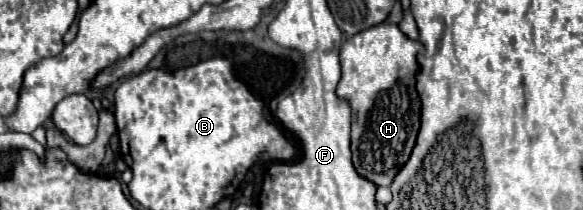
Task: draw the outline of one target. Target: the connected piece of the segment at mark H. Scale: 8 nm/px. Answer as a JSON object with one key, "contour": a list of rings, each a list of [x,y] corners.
{"contour":[[[381,22],[355,36],[341,46],[341,82],[337,94],[349,100],[353,110],[351,150],[355,170],[377,186],[389,186],[417,140],[421,126],[421,100],[417,94],[417,52],[419,40],[411,40],[397,24]]]}

